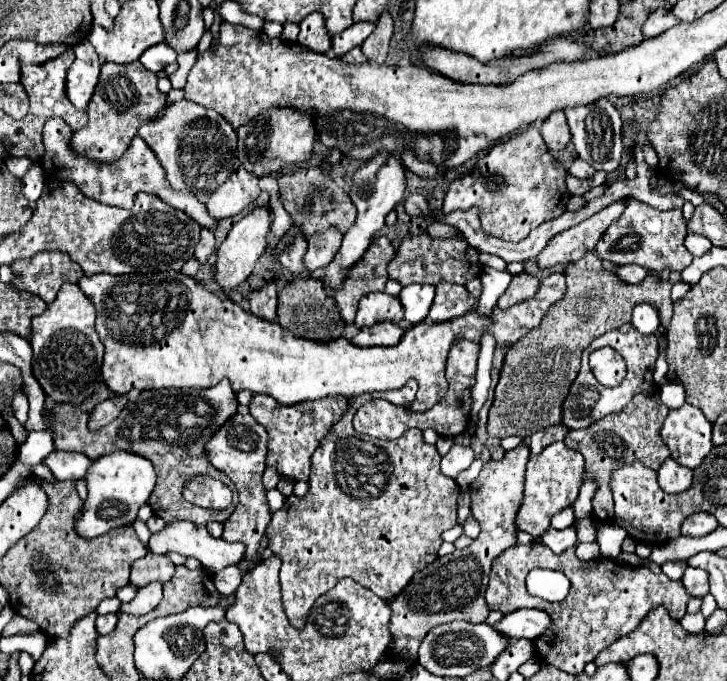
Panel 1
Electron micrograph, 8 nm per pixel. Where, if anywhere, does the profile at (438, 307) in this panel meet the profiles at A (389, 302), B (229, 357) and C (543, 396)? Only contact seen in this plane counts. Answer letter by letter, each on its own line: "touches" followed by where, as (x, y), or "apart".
A: apart
B: touches (454, 318)
C: apart

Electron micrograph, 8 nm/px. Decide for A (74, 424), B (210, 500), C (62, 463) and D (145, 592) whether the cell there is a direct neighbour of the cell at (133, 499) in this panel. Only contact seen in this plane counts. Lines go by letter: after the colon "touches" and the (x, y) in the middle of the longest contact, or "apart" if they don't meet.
A: touches (138, 454)
B: apart
C: touches (88, 469)
D: apart

